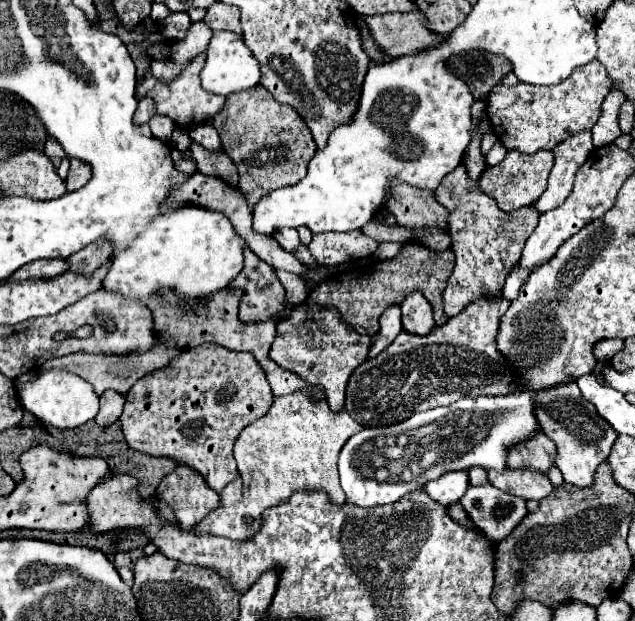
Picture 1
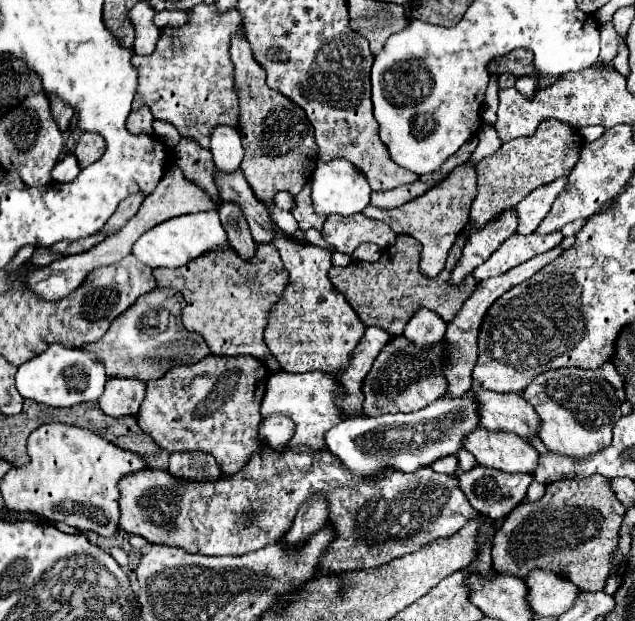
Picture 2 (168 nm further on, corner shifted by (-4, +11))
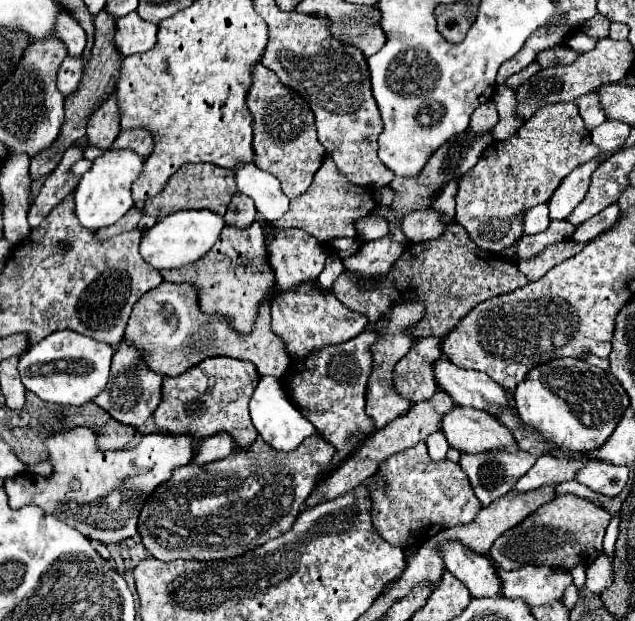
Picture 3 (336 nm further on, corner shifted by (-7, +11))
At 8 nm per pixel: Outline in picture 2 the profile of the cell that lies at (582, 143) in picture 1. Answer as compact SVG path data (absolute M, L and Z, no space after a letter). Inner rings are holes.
M554 180L552 184L544 188L536 188L536 192L530 192L518 206L516 206L516 216L518 216L518 228L516 234L532 234L542 218L550 212L550 206L554 202L554 196L560 194L568 180Z

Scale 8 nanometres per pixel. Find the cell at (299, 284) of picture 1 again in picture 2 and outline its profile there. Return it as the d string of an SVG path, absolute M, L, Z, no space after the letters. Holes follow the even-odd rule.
M256 244L256 252L250 260L244 260L234 252L234 248L222 246L208 254L188 262L186 266L168 270L154 270L158 286L178 288L186 300L186 310L182 312L182 324L190 332L198 332L206 338L210 350L220 356L250 354L256 358L266 356L272 370L280 370L272 354L264 344L264 324L268 320L270 306L280 300L288 272L272 244Z

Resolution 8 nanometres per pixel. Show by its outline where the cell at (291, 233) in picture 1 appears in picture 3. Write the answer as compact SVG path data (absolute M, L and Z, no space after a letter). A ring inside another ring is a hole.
M239 162L233 170L237 180L237 190L247 194L261 214L263 220L273 222L285 216L289 208L289 198L283 194L281 184L275 176L269 172L259 170L255 164L243 164Z

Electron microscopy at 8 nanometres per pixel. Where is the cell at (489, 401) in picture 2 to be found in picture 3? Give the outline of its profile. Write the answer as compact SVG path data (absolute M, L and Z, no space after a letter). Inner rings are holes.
M447 358L435 362L435 382L451 394L455 404L485 410L493 416L501 416L515 396L513 390L501 388L487 374L475 370L457 368Z

